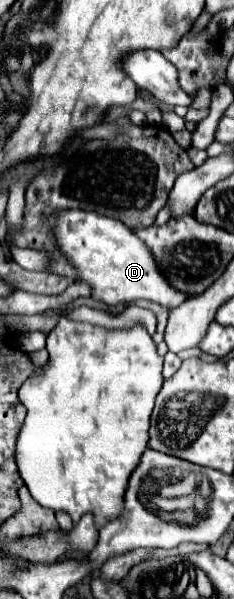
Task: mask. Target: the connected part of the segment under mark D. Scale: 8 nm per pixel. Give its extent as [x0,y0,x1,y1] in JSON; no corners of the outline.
[55,210,185,308]

